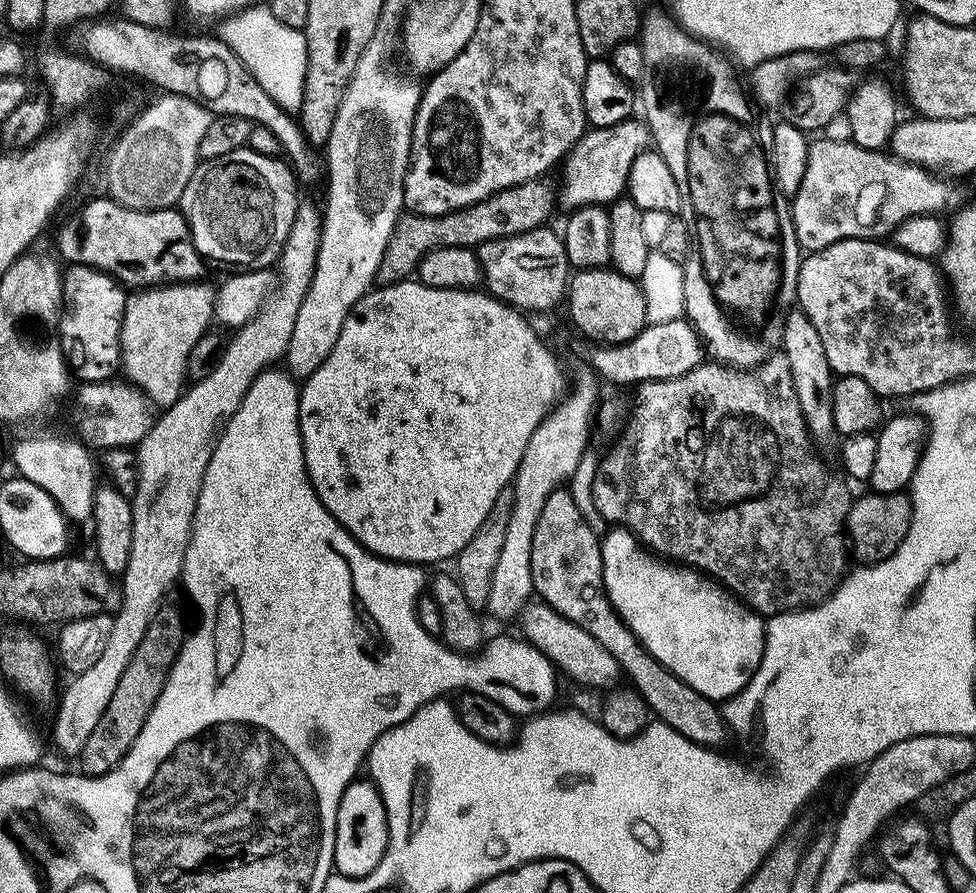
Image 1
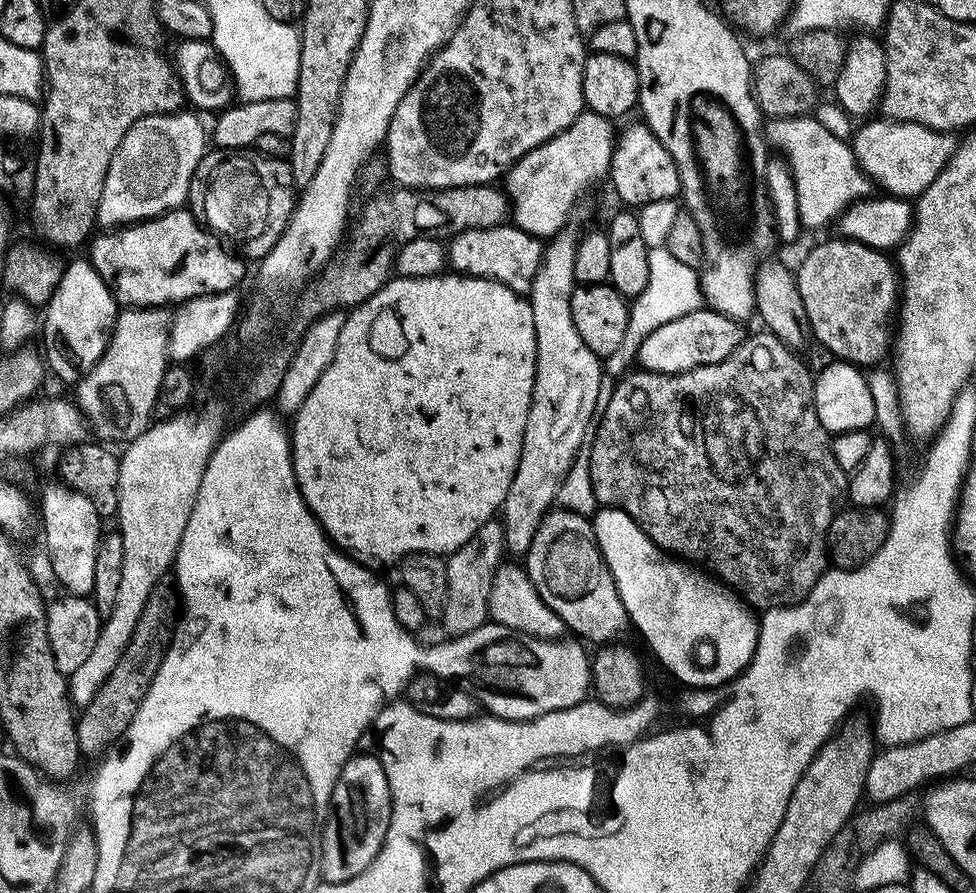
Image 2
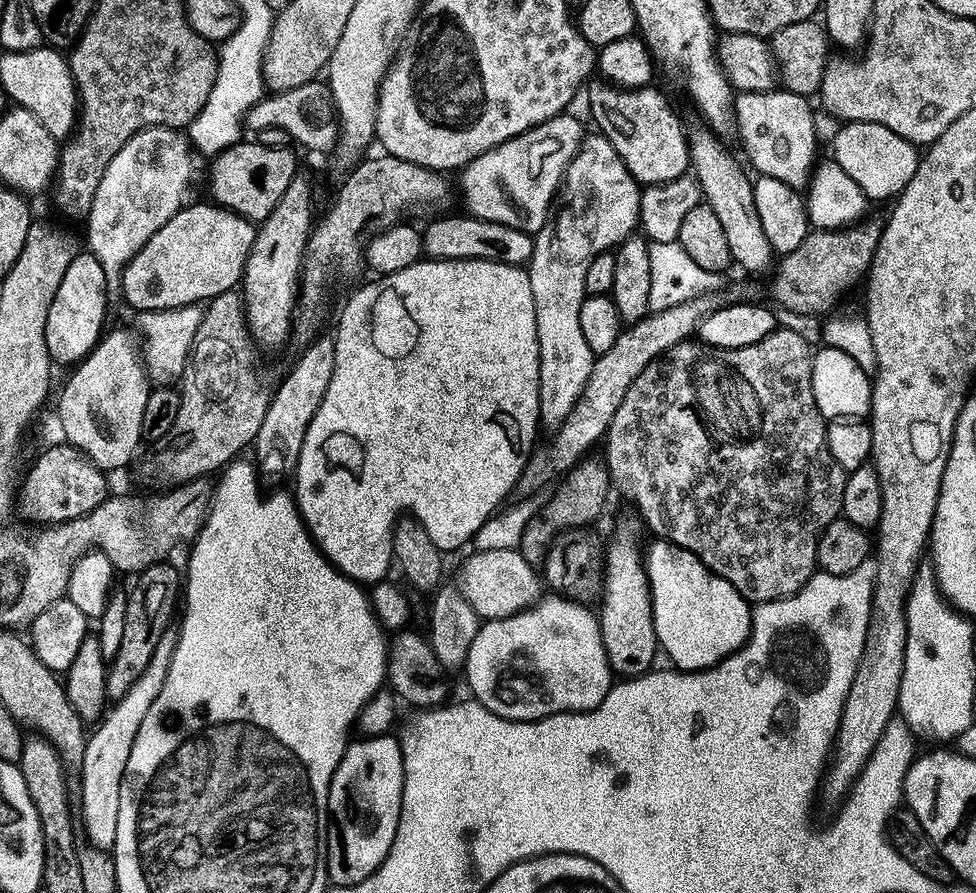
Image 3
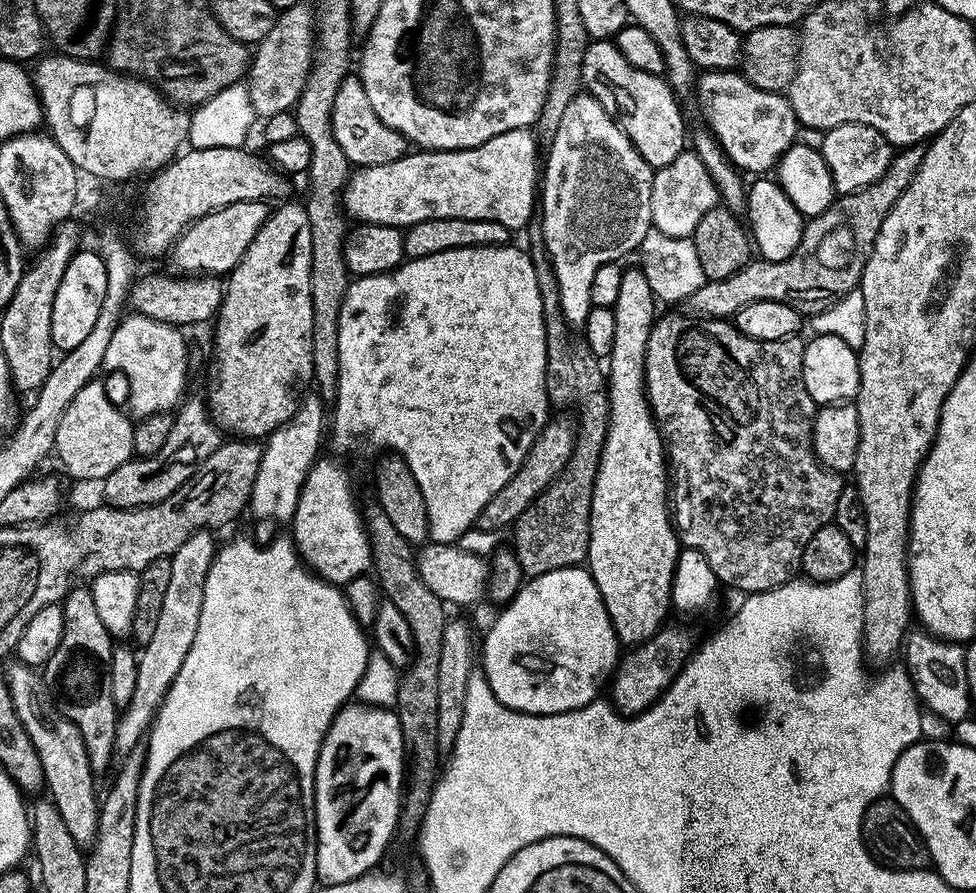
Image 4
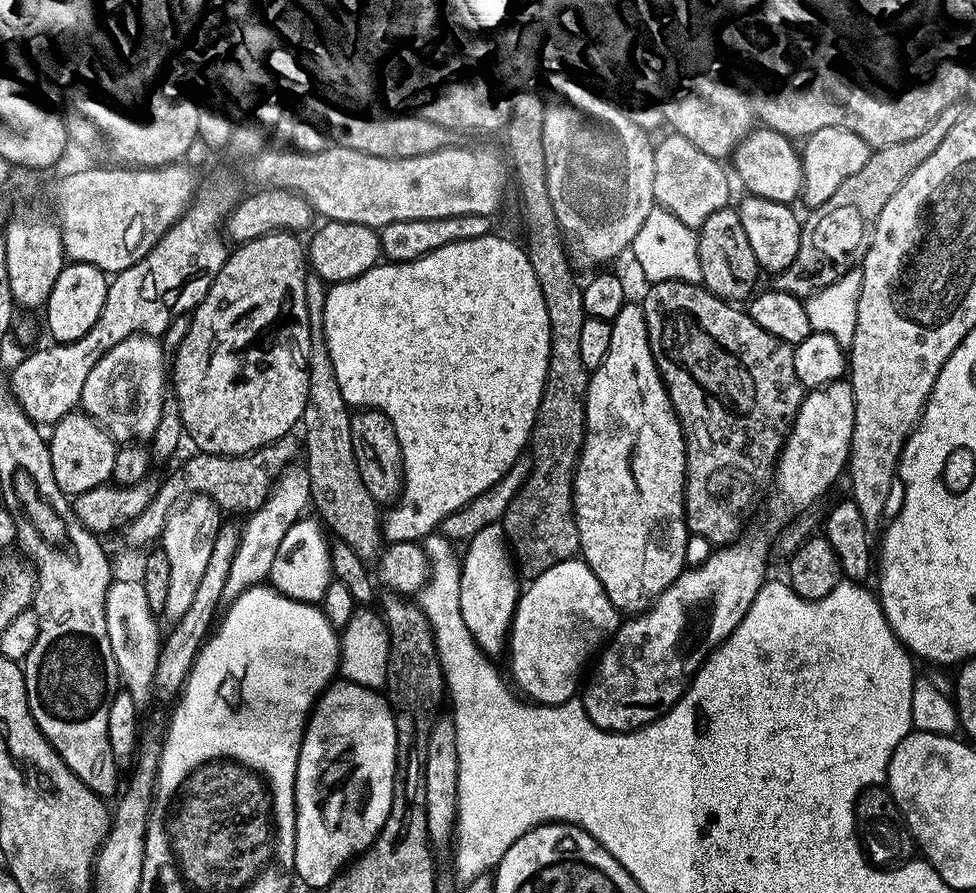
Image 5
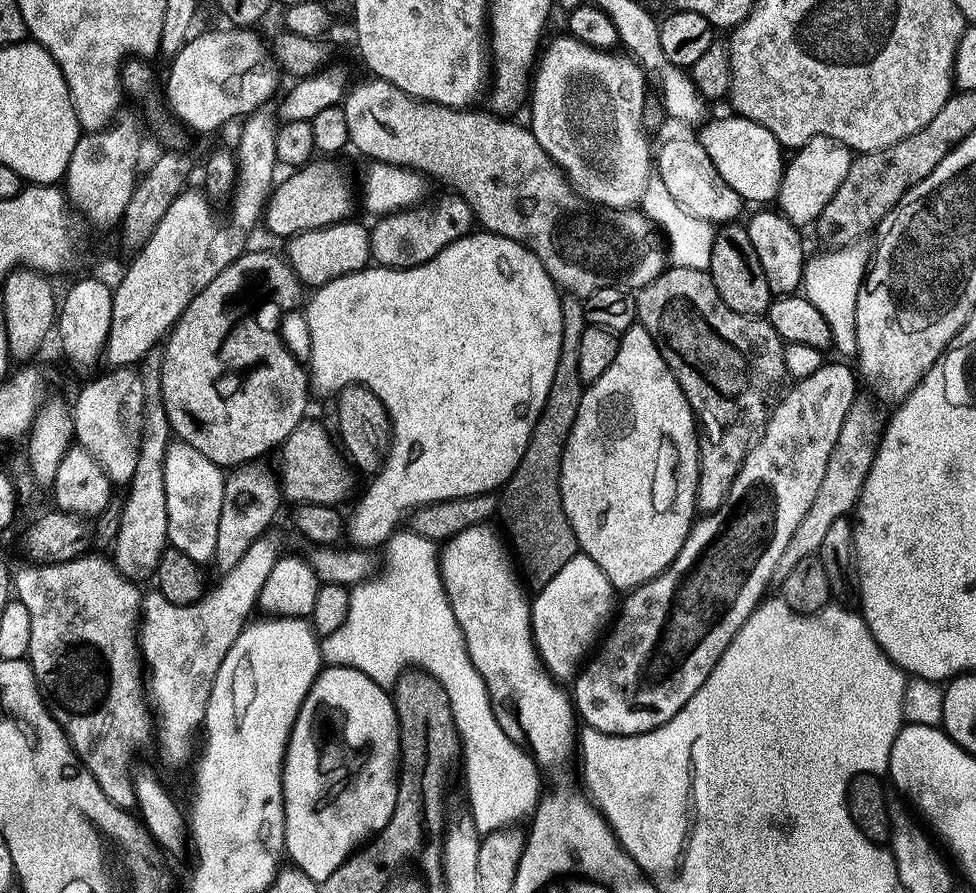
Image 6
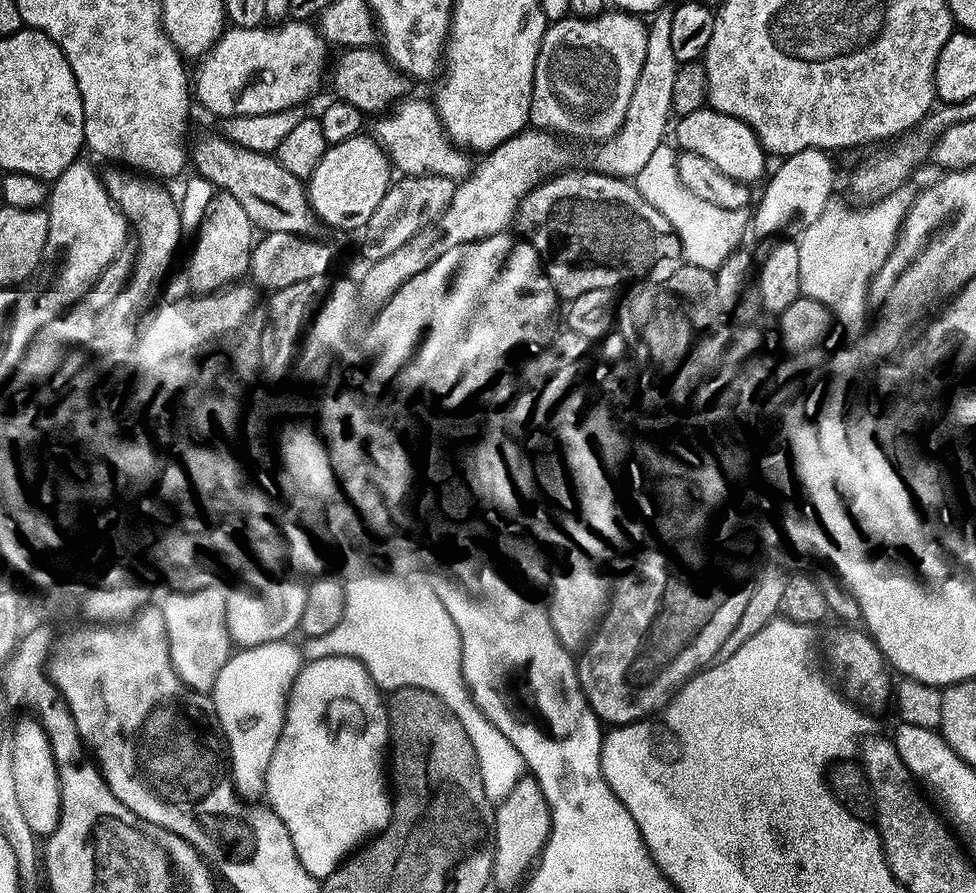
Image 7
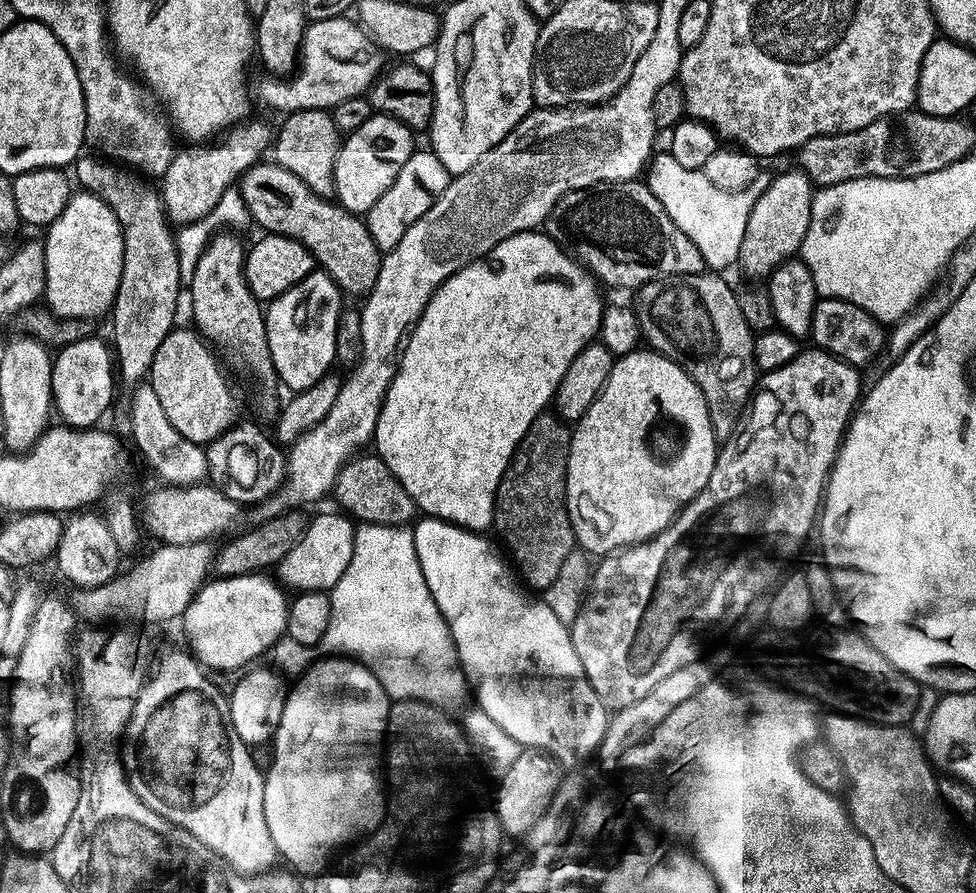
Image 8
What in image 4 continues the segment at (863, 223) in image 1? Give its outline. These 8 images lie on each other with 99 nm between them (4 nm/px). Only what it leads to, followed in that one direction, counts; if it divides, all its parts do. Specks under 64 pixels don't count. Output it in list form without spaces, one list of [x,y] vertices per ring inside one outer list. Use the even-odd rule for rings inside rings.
[[[705,71],[698,80],[707,127],[745,173],[768,174],[798,140],[798,121],[787,95],[756,89],[739,71]]]

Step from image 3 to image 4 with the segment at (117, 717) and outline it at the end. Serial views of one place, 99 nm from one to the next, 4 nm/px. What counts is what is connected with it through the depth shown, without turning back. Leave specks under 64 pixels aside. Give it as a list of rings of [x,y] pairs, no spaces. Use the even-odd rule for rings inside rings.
[[[208,530],[194,533],[190,538],[186,538],[186,542],[182,542],[182,546],[178,546],[178,550],[170,557],[170,582],[162,594],[162,612],[158,614],[158,622],[155,623],[154,638],[150,638],[150,642],[143,645],[139,653],[136,661],[138,683],[134,686],[134,698],[130,698],[116,721],[117,753],[128,753],[145,739],[161,704],[164,703],[164,695],[170,690],[178,670],[182,670],[182,662],[186,662],[190,646],[194,646],[206,574],[218,547],[217,541],[212,541],[212,536],[213,533]]]

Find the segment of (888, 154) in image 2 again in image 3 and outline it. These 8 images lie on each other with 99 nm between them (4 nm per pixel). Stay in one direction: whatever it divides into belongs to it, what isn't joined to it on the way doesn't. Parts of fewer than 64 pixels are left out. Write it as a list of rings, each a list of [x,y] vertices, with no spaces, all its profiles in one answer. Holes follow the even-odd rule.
[[[849,120],[841,123],[838,134],[830,146],[830,156],[831,159],[838,162],[838,166],[842,166],[842,170],[846,170],[846,174],[850,174],[850,178],[854,178],[854,182],[858,182],[862,194],[868,197],[869,201],[876,202],[876,200],[888,199],[891,201],[904,191],[910,178],[914,178],[914,174],[918,170],[921,153],[918,151],[917,145],[898,134],[894,134],[894,130],[886,130],[886,126],[882,126],[878,122]]]

